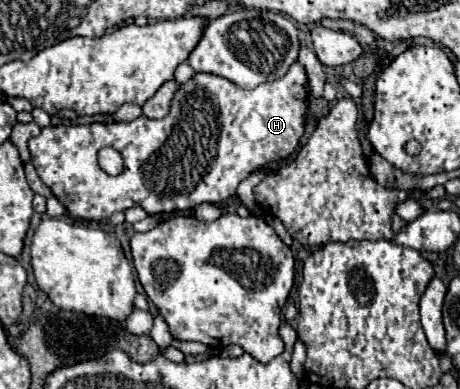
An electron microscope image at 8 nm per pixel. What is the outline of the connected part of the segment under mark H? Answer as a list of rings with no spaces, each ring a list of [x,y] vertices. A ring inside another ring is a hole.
[[[300,62],[292,64],[286,76],[256,86],[254,90],[244,90],[226,78],[216,74],[196,74],[188,82],[180,84],[168,116],[152,120],[141,115],[132,122],[110,122],[110,124],[86,124],[86,126],[46,126],[42,132],[30,140],[28,148],[32,154],[32,164],[40,180],[54,192],[54,196],[64,204],[68,214],[80,220],[102,220],[110,218],[114,212],[124,212],[134,204],[152,214],[166,214],[176,210],[190,210],[198,204],[210,202],[218,204],[236,194],[238,184],[258,170],[260,166],[288,158],[300,136],[304,134],[304,114],[308,100],[308,80],[306,70]],[[104,146],[112,146],[124,158],[124,170],[118,176],[106,174],[98,166],[98,152]]]

